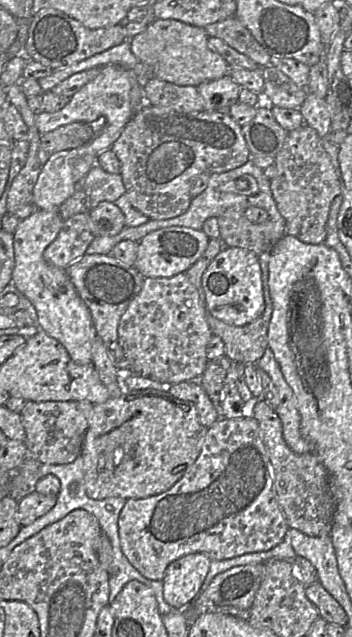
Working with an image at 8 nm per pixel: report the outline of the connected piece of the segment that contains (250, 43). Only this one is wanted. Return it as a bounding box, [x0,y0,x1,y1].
[204,17,271,67]

